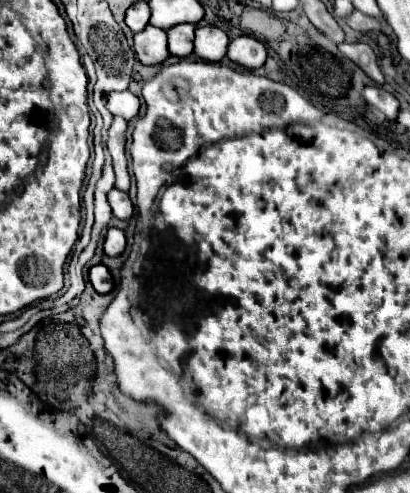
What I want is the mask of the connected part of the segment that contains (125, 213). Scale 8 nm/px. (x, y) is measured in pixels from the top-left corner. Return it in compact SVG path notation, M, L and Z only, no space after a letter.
M113 188L109 192L109 204L113 208L113 216L117 216L119 220L129 220L133 216L133 202L127 192Z

